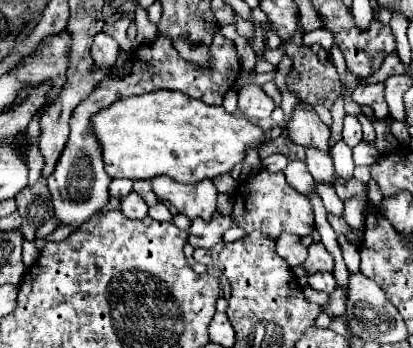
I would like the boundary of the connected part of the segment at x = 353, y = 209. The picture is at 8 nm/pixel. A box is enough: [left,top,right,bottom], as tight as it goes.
[343,196,365,230]

